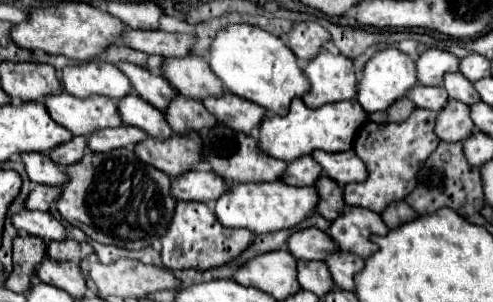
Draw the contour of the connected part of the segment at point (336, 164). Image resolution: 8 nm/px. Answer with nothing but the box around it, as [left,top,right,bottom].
[311,150,367,186]

